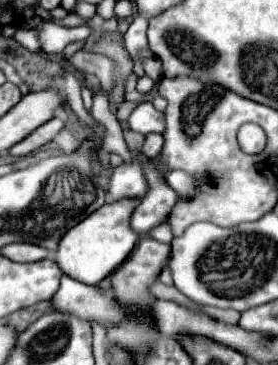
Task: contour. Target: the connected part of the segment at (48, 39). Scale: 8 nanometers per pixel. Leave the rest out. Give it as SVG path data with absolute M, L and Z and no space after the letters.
M40 21L36 27L38 39L40 39L40 49L46 53L60 53L68 43L72 41L86 41L92 33L90 27L62 27L58 23L48 23Z

